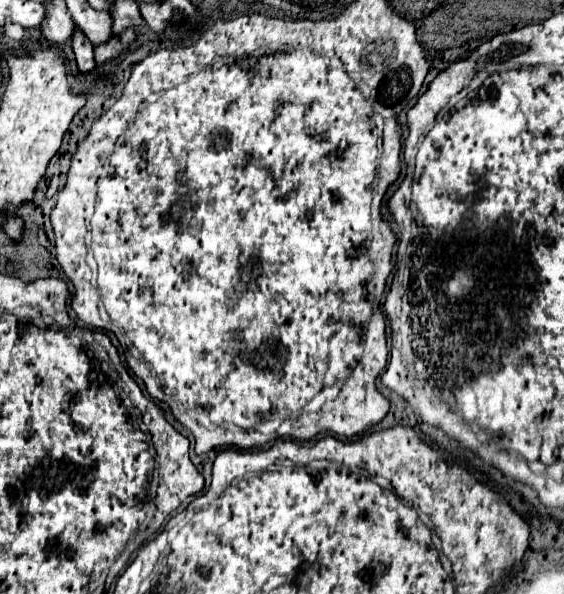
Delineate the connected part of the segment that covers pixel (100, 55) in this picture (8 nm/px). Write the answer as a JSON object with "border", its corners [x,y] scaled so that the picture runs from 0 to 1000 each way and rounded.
{"border":[[[200,61],[190,74],[168,77],[168,104],[172,104],[176,111],[183,111],[186,104],[193,104],[193,101],[215,94],[218,88],[222,88],[222,84],[218,84],[218,77],[215,77],[215,67]]]}

